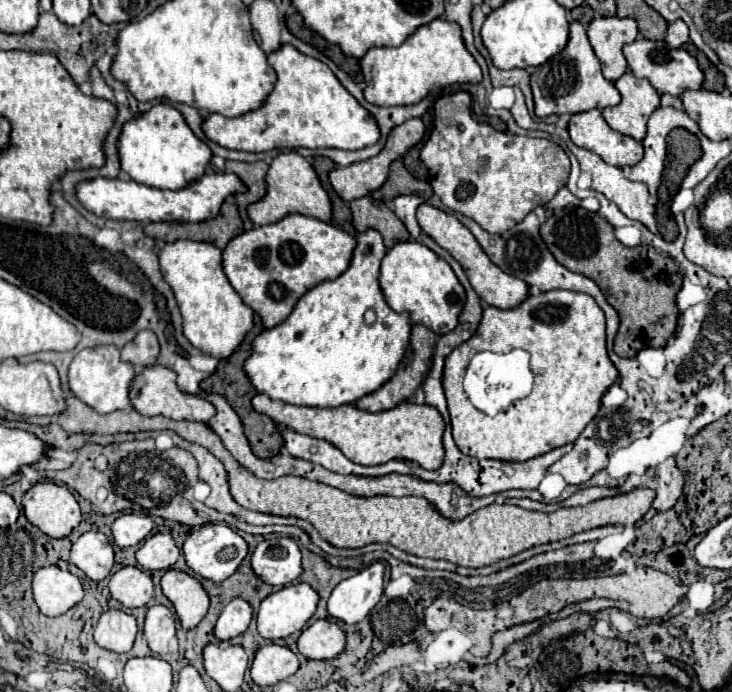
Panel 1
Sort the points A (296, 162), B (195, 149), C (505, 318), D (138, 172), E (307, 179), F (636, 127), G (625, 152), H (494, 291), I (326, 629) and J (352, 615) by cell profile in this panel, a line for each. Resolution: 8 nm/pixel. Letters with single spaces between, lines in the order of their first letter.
A E
B D
C
F
G
H
I
J

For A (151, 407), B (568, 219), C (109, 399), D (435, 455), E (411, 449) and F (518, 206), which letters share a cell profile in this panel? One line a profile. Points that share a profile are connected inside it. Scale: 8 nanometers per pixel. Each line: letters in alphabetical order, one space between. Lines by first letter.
A
B
C
D E
F

